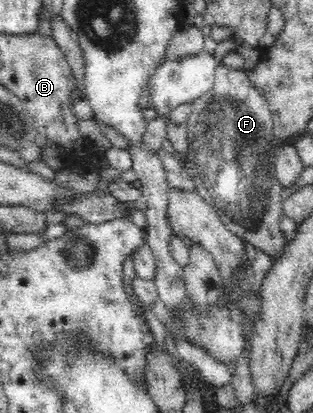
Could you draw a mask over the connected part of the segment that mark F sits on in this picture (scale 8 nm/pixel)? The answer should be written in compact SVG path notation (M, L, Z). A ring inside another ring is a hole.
M221 62L215 69L215 82L210 92L191 103L187 152L181 156L180 164L194 180L195 190L204 201L209 202L219 214L220 221L232 233L251 243L276 261L286 252L289 242L284 242L280 230L283 202L280 192L284 189L274 173L276 142L273 135L273 121L267 100L249 80L245 69L228 69Z

